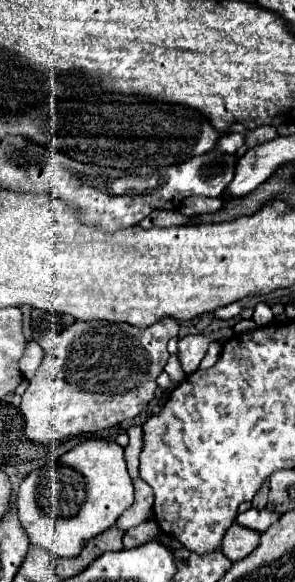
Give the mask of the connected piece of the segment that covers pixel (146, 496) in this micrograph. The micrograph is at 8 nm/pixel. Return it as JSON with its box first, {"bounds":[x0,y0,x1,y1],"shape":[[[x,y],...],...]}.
{"bounds":[116,480,154,530],"shape":[[[134,480],[134,504],[130,510],[126,510],[118,522],[116,528],[120,530],[128,530],[132,526],[142,524],[144,520],[148,520],[148,516],[152,514],[152,502],[154,502],[154,494],[152,488],[146,486],[142,480]]]}

